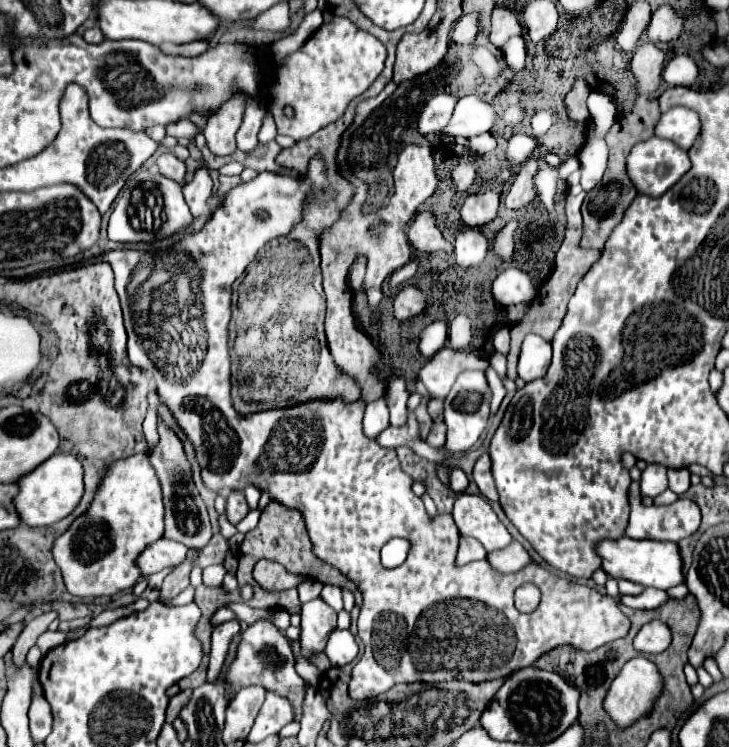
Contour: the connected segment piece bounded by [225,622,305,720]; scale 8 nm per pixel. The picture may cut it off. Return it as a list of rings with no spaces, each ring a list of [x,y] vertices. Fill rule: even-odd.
[[[255,622],[245,630],[245,634],[241,636],[237,658],[231,664],[225,680],[233,684],[233,694],[245,686],[261,684],[267,690],[289,696],[289,700],[293,700],[295,704],[295,720],[299,720],[301,700],[305,694],[305,682],[295,672],[295,658],[293,658],[289,642],[283,638],[283,634],[275,626],[261,626],[261,622]]]

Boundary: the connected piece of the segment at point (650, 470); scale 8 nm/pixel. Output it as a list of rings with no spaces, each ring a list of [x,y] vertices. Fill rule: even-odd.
[[[647,464],[639,480],[641,498],[655,498],[663,490],[667,490],[667,468],[661,464]]]

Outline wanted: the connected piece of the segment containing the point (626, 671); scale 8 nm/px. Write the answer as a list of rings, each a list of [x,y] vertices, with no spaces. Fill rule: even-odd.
[[[637,656],[633,660],[629,660],[621,672],[617,674],[617,678],[613,680],[605,700],[603,700],[603,710],[607,712],[607,716],[615,722],[615,726],[619,730],[631,728],[635,722],[639,722],[643,716],[647,716],[653,708],[655,702],[659,700],[659,696],[663,694],[663,676],[659,672],[659,668],[649,662],[643,656]]]

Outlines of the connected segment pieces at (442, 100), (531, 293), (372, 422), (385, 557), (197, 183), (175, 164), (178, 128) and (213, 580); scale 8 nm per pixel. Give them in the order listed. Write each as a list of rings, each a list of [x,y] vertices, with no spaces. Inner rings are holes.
[[[437,94],[437,96],[433,96],[433,100],[429,100],[429,104],[425,104],[425,108],[421,112],[419,132],[423,136],[443,132],[443,128],[449,124],[449,120],[453,116],[457,100],[459,98],[451,96],[451,94]]]
[[[507,268],[493,282],[493,300],[499,306],[511,306],[511,304],[519,304],[519,302],[529,302],[529,308],[531,308],[531,302],[537,296],[537,292],[539,292],[539,288],[533,288],[531,277],[523,270],[519,270],[519,268]]]
[[[375,400],[375,402],[369,402],[367,408],[365,408],[365,418],[363,418],[363,432],[365,436],[369,436],[371,440],[377,440],[377,436],[389,428],[389,410],[387,410],[387,404],[385,400]]]
[[[401,538],[391,539],[383,546],[383,550],[381,550],[381,562],[383,562],[383,566],[395,568],[395,566],[403,564],[409,547],[410,544],[408,540]]]
[[[199,168],[195,172],[195,178],[185,184],[183,196],[195,218],[199,218],[203,222],[207,222],[211,218],[209,198],[213,196],[213,180],[211,180],[207,168]]]
[[[161,154],[157,158],[157,166],[159,166],[159,172],[179,184],[185,184],[185,174],[187,174],[187,168],[181,160],[177,160],[173,154]]]
[[[181,120],[167,128],[167,136],[175,136],[175,138],[195,138],[197,134],[201,134],[201,128],[191,120]]]
[[[207,566],[203,570],[203,586],[219,586],[223,582],[225,568],[223,566]]]

